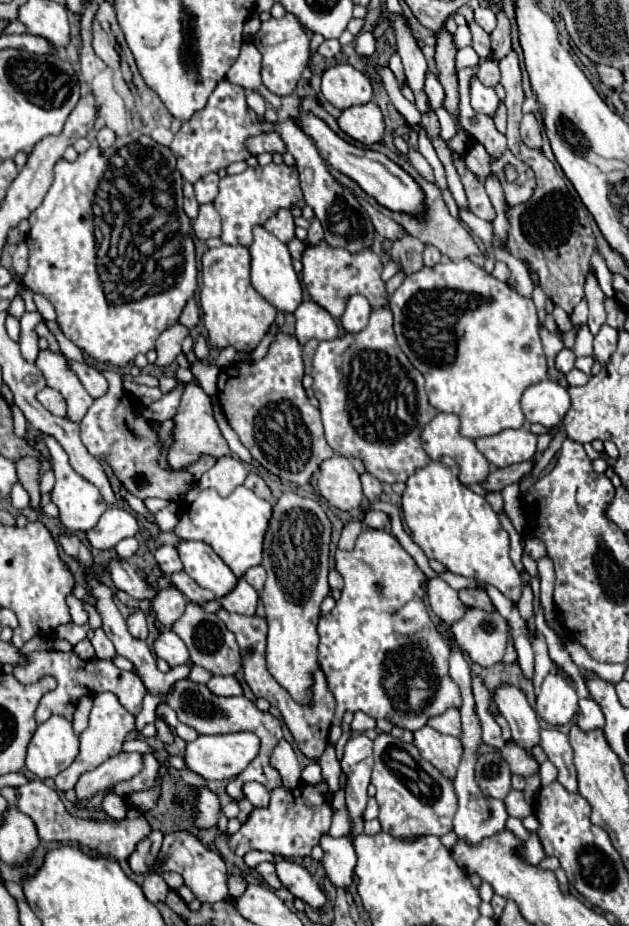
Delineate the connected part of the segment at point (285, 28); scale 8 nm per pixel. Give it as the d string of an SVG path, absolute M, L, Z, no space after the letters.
M286 14L280 20L262 22L262 28L256 34L256 44L262 54L262 82L276 96L290 96L296 90L296 84L308 66L310 60L310 32L292 16Z

